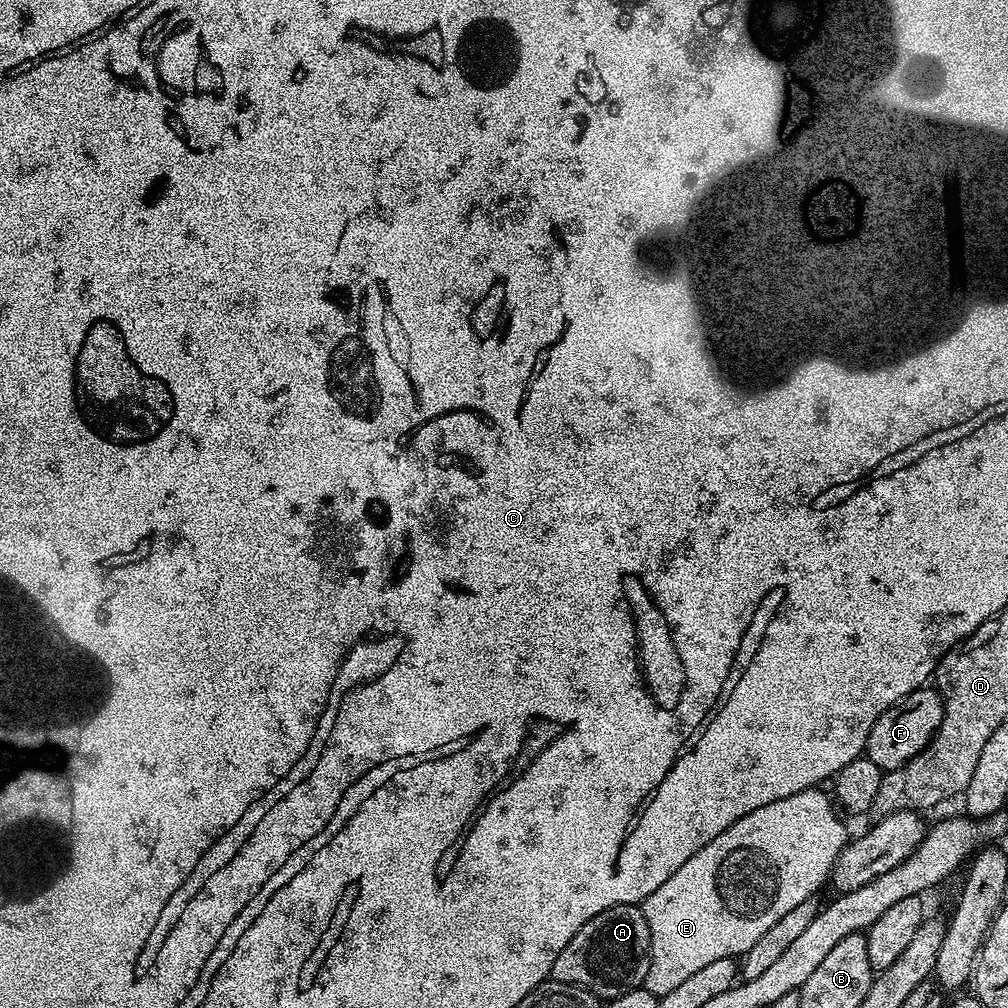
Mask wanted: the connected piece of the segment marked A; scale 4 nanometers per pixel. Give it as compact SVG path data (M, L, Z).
M623 904L622 906L610 906L610 910L602 910L558 954L558 958L552 967L551 979L563 984L577 984L580 988L585 988L588 992L600 997L601 1001L607 1002L626 994L630 990L643 985L646 974L652 965L652 943L650 942L650 926L644 917L643 907L635 904Z

